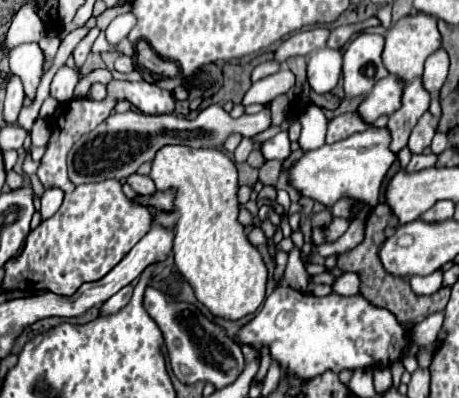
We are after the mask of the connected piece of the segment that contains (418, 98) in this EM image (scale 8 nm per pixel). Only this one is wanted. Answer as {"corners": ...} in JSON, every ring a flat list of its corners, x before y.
{"corners":[[420,77,404,85,402,105,398,111,394,111,390,115,390,121,388,121,388,129,392,135,390,149,394,153,398,153,408,143,408,137,410,137,414,125,428,111,428,105,430,105,430,93,424,89]]}

